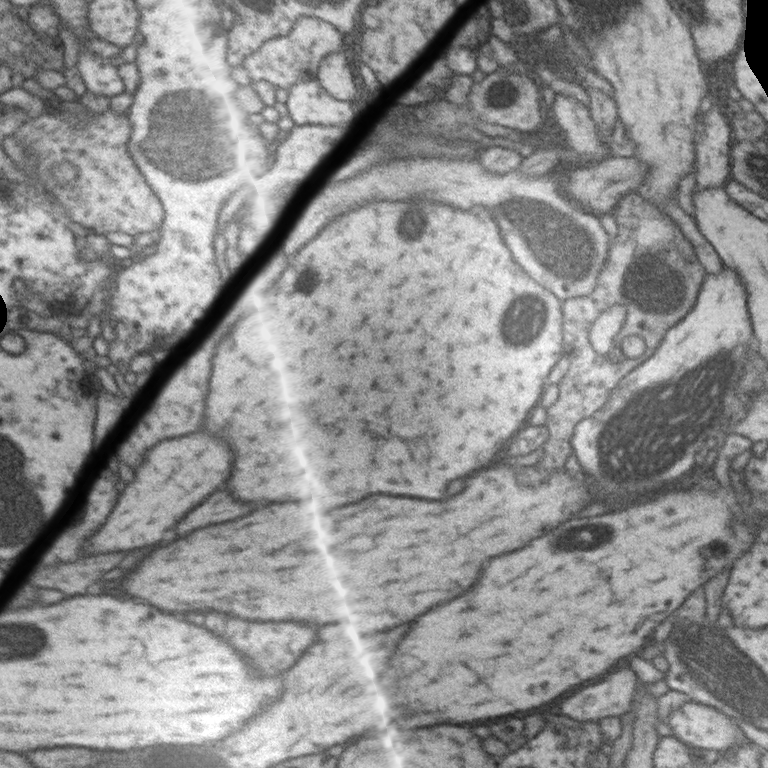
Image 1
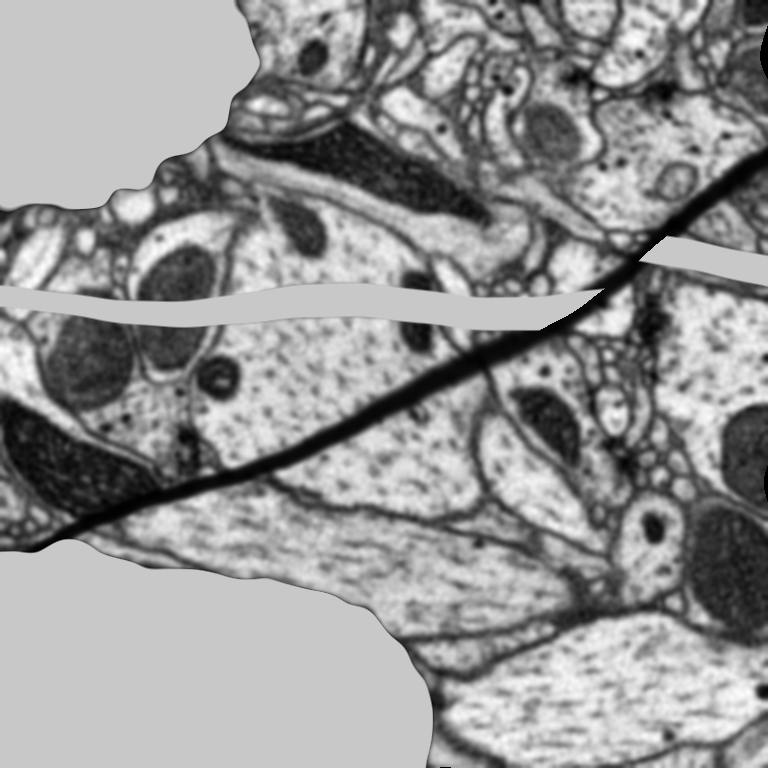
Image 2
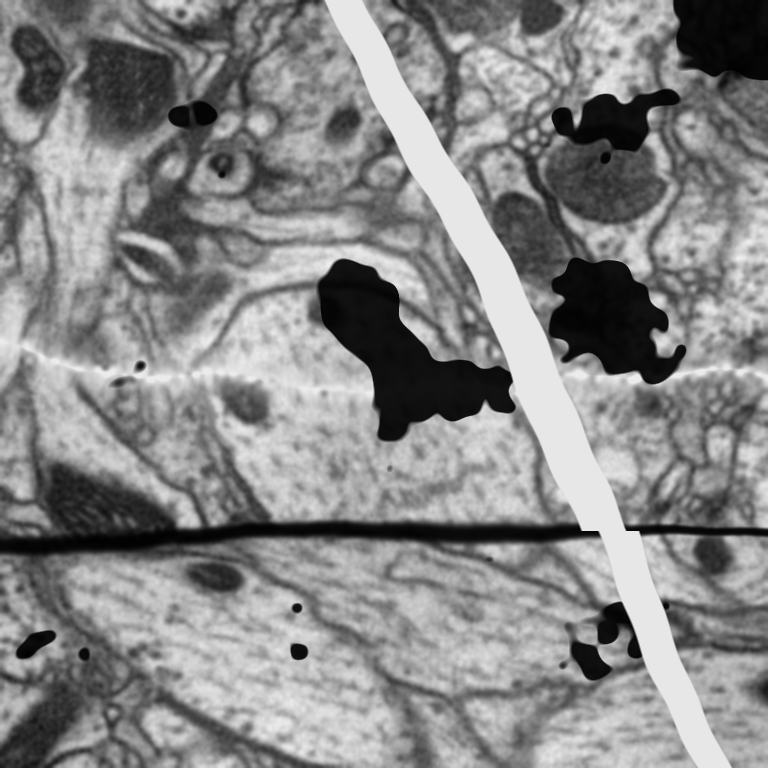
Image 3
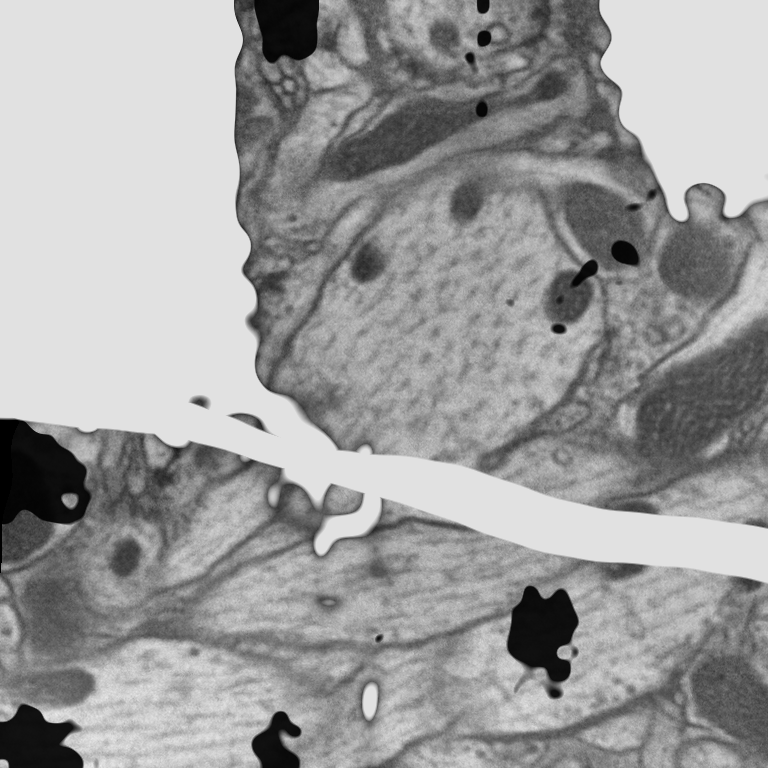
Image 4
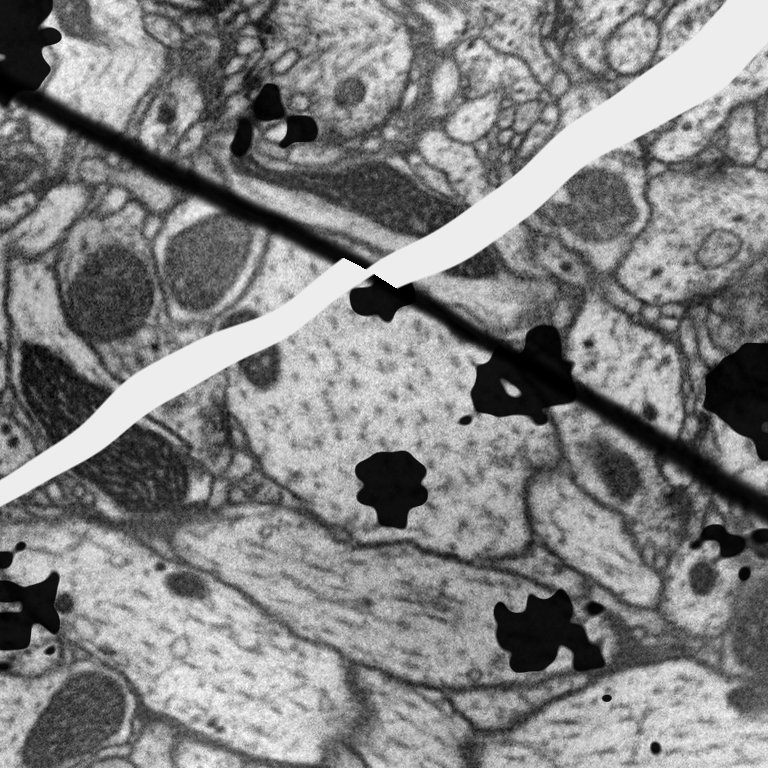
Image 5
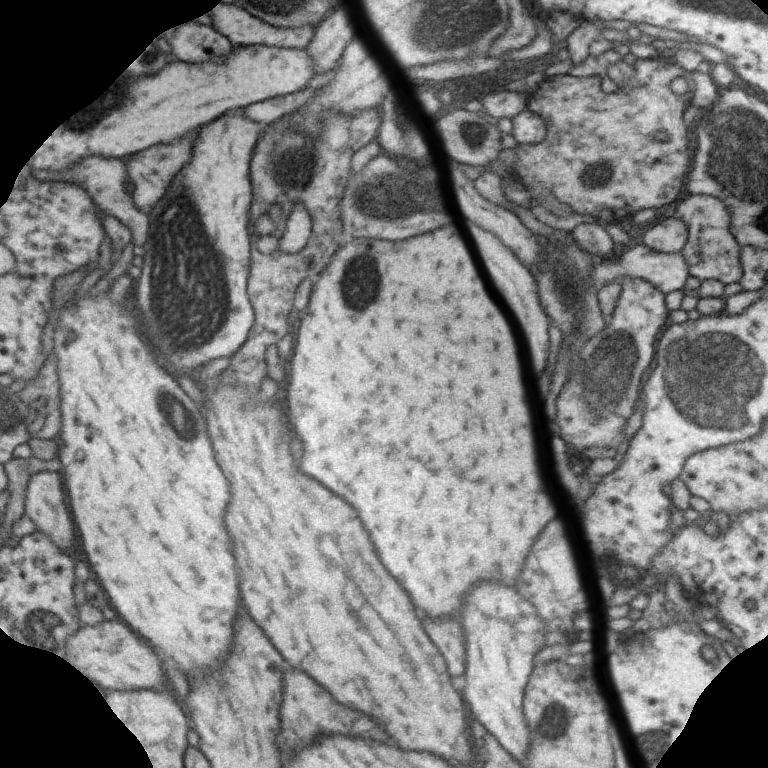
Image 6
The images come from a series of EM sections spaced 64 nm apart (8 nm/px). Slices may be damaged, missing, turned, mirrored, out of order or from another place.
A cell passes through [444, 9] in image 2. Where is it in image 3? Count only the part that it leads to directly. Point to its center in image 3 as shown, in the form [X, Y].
[514, 85]

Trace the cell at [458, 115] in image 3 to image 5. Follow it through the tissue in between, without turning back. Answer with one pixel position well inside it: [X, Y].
[445, 79]

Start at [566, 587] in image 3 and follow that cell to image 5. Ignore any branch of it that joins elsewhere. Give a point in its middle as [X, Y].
[539, 566]

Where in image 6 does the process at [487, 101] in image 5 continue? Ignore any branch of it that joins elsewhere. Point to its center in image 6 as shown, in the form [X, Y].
[667, 273]

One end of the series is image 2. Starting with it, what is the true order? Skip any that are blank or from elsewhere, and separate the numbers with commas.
2, 5, 4, 1, 6, 3

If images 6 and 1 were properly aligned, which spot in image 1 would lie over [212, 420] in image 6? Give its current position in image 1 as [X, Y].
[540, 521]

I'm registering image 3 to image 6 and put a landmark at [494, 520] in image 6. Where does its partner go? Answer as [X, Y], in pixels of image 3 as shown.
[494, 507]

